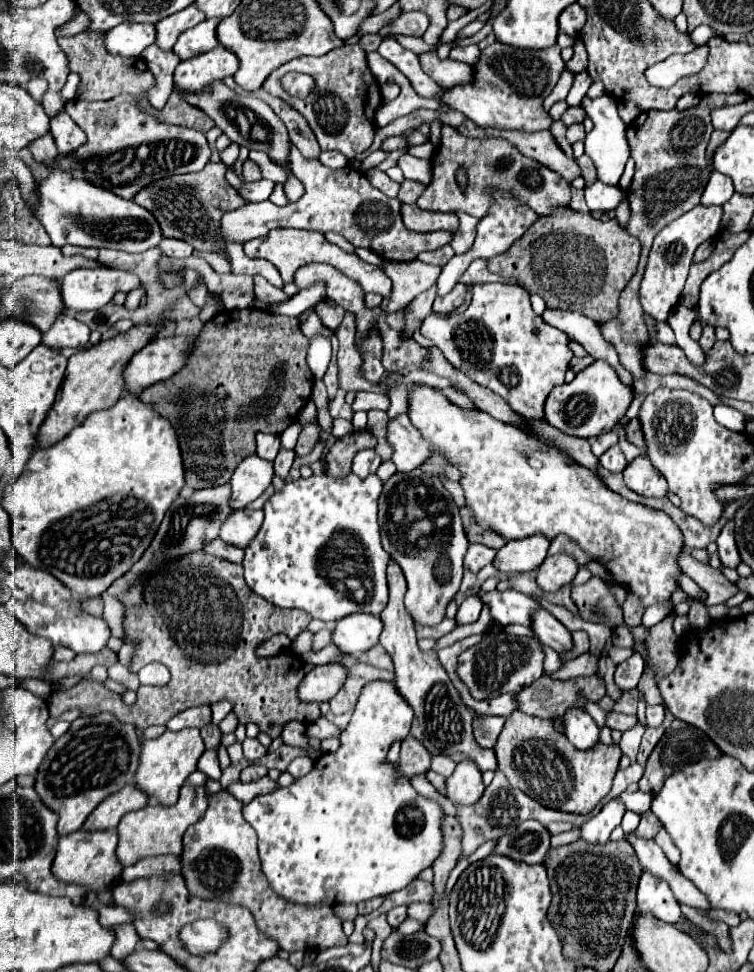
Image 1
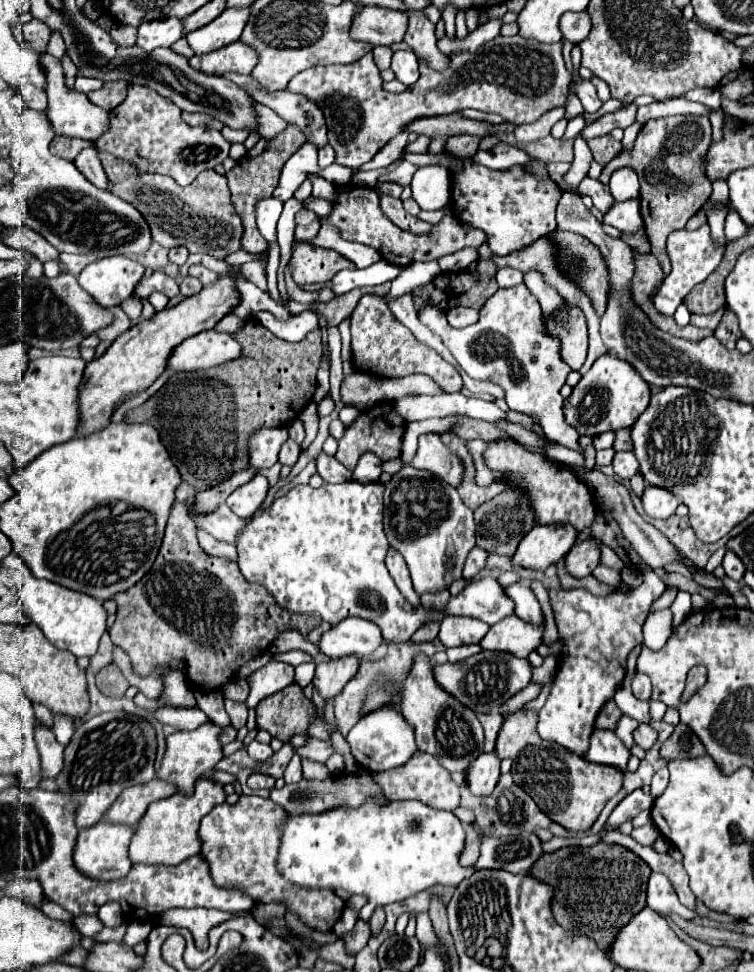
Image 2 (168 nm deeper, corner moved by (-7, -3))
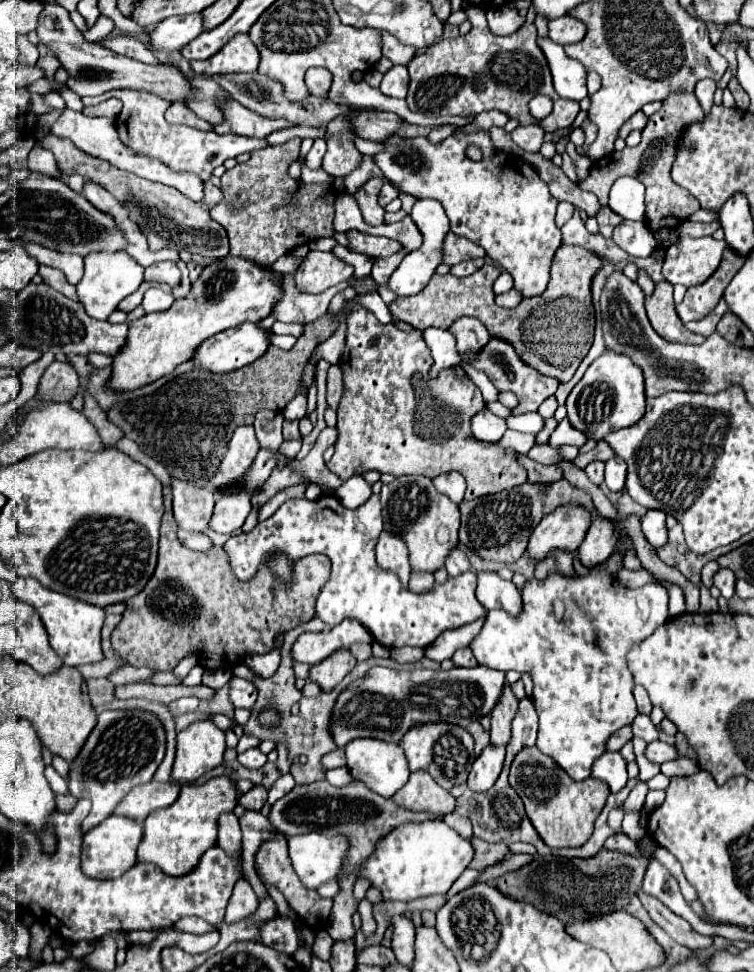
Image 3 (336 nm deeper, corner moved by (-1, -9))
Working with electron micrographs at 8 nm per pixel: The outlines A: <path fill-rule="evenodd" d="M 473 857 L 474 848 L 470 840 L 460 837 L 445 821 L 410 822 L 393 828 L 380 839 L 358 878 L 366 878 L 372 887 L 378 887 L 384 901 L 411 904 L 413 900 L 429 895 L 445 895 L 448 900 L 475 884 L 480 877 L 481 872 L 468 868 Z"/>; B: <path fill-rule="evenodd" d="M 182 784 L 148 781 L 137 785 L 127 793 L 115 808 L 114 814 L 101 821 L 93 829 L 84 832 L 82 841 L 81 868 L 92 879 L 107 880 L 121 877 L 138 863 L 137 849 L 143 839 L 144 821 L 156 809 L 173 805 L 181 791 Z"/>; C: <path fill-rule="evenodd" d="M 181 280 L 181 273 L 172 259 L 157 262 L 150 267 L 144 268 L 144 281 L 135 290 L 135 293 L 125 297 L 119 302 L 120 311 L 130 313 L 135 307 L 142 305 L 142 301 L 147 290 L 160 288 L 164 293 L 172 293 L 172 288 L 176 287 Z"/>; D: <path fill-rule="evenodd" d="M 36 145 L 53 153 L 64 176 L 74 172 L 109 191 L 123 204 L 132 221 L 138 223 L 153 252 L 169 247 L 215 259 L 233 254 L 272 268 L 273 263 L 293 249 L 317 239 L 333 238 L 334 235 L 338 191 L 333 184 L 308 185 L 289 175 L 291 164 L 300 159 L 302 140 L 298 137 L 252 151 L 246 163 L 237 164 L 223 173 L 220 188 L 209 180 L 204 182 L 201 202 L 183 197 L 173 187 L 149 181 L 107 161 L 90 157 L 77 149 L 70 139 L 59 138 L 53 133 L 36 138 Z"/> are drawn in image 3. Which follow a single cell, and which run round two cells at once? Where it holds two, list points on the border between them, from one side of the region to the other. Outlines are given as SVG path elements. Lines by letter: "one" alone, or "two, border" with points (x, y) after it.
A: two, border (468, 868), (448, 889), (445, 895)
B: two, border (113, 814), (128, 816), (143, 824)
C: two, border (144, 280), (162, 281), (172, 287)
D: two, border (220, 187), (221, 198), (209, 210), (209, 215), (224, 228), (230, 253)

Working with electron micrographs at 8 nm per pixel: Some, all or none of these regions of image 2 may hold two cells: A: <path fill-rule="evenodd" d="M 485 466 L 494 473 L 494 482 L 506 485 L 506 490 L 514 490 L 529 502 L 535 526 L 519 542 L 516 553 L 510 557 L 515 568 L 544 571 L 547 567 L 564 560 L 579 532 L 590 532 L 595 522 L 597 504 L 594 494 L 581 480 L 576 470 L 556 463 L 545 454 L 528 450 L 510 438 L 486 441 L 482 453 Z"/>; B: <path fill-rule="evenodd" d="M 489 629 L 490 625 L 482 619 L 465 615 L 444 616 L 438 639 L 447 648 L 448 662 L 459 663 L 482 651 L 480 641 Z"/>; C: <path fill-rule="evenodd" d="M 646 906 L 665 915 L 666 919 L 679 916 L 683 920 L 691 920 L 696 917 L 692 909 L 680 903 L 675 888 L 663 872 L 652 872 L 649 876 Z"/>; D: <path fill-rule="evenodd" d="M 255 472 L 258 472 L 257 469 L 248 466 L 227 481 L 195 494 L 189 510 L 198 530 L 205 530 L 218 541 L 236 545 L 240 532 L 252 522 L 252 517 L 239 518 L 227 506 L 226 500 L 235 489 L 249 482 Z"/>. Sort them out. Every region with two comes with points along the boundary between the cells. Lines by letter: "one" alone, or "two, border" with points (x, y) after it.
A: two, border (535, 526), (537, 524), (570, 524), (578, 532)
B: two, border (479, 643), (467, 643), (447, 648)
C: one
D: two, border (225, 504), (221, 503), (214, 510), (203, 515), (192, 513)

